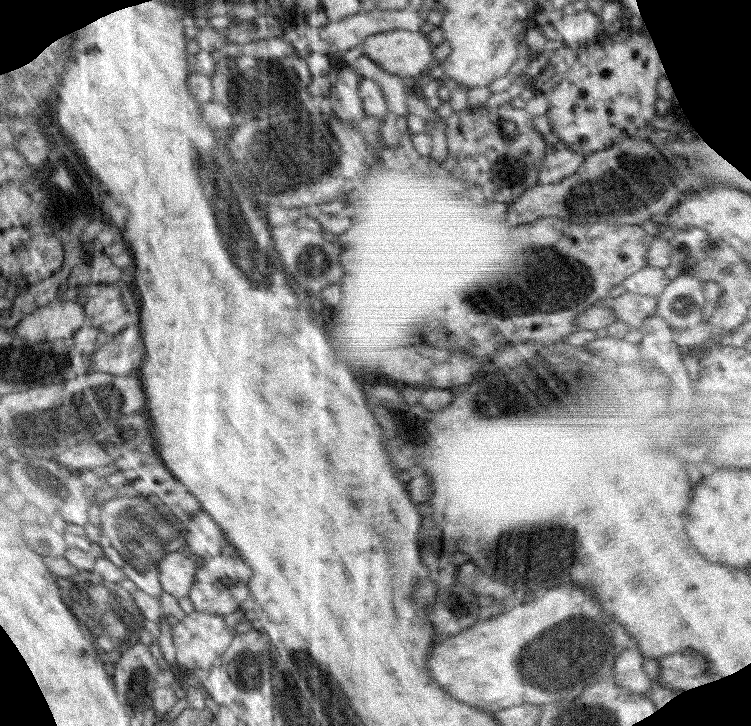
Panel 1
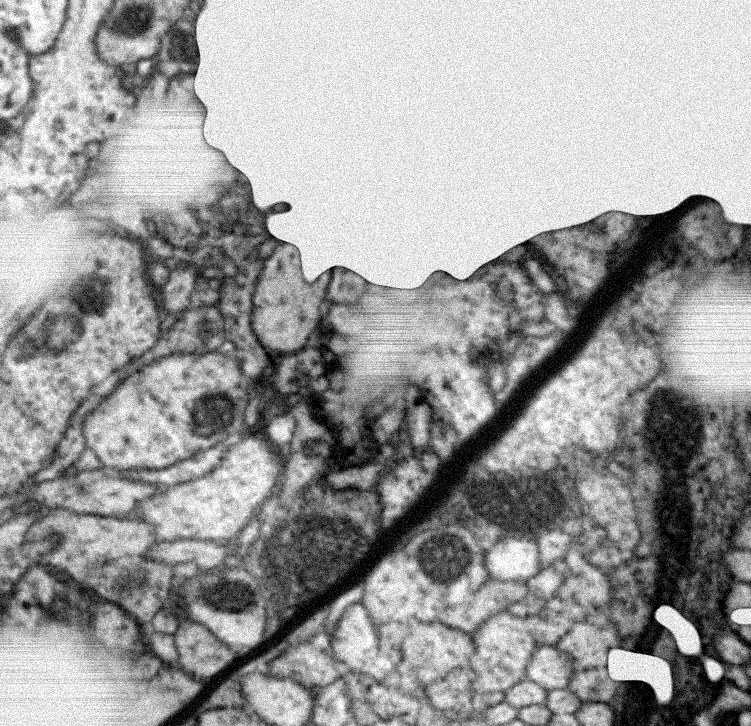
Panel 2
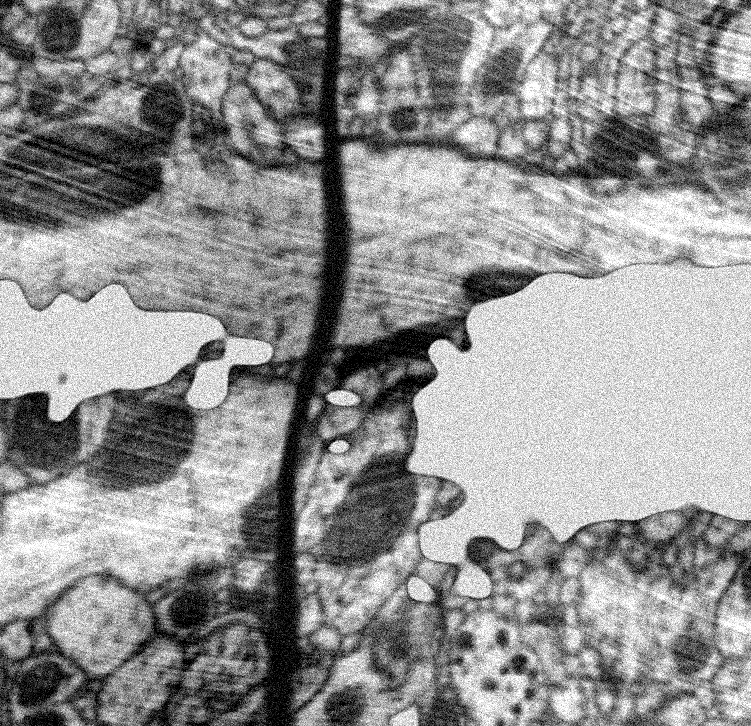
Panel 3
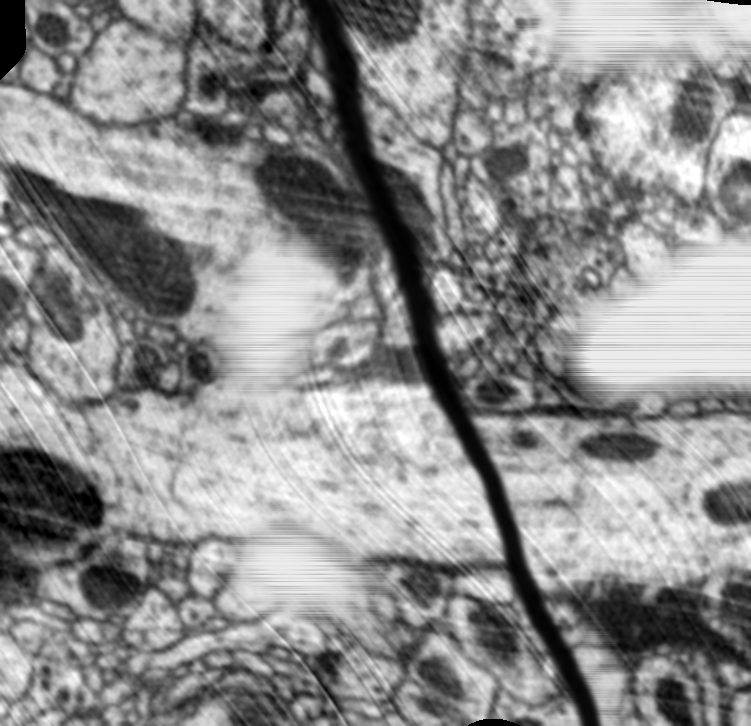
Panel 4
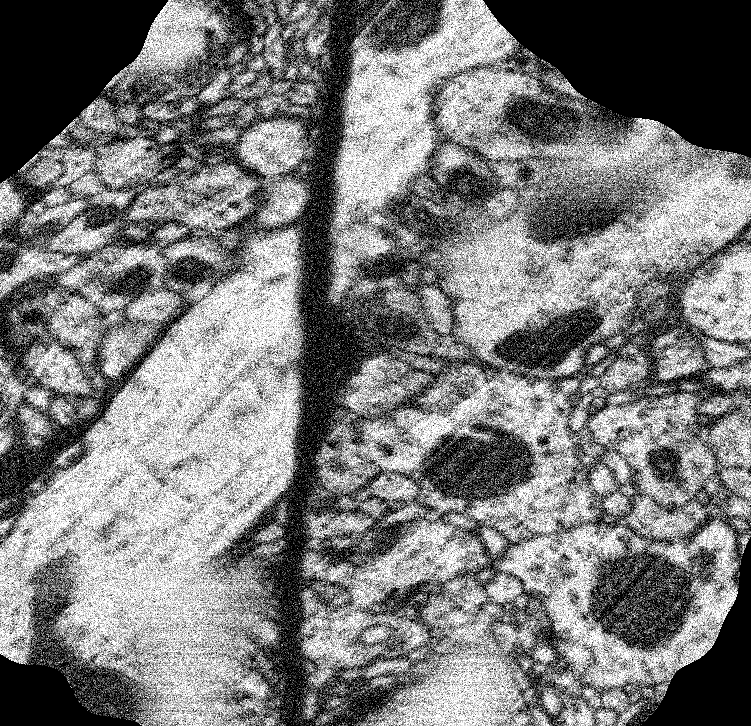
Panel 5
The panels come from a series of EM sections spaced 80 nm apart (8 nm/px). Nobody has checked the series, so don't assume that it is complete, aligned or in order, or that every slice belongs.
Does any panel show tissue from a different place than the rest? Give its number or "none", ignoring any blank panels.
2

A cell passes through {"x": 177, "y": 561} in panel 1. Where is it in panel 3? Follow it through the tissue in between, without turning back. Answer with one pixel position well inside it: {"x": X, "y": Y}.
{"x": 276, "y": 91}

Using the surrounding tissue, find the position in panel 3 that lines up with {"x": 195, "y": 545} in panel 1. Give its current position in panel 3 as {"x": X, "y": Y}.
{"x": 296, "y": 122}

